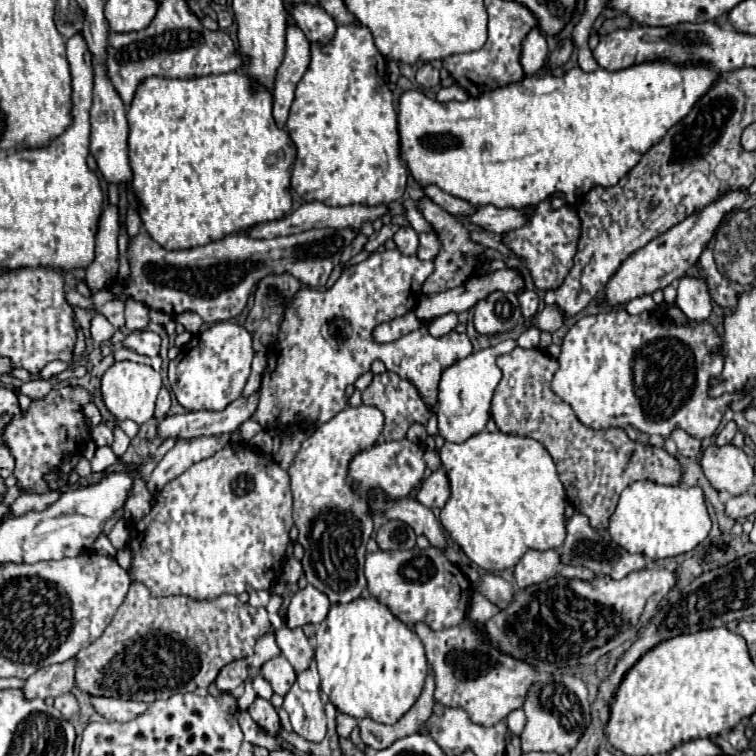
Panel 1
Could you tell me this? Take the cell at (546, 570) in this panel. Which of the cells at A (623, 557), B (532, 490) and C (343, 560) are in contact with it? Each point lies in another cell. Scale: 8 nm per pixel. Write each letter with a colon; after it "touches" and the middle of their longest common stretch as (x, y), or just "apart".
A: touches (559, 556)
B: touches (533, 548)
C: apart

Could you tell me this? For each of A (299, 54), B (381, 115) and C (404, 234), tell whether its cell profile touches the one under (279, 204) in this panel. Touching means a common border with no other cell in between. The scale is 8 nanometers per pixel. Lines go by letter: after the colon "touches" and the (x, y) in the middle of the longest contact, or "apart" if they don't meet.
A: touches (272, 114)
B: touches (295, 155)
C: apart

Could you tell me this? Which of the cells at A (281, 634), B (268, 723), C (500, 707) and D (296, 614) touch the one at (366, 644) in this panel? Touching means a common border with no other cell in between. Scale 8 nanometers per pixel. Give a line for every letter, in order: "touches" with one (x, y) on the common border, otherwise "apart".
A: touches (313, 650)
B: apart
C: touches (423, 647)
D: touches (325, 617)

